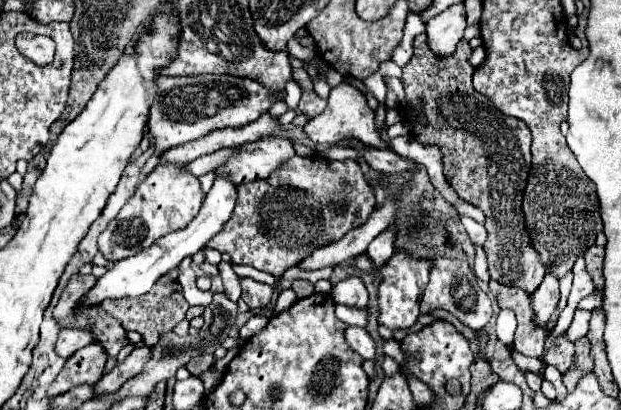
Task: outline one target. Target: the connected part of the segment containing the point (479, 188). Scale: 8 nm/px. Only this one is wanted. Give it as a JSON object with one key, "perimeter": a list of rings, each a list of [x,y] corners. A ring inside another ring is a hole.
{"perimeter":[[[421,35],[421,45],[415,45],[411,61],[403,67],[401,83],[405,87],[407,105],[401,105],[405,121],[413,123],[411,137],[423,145],[437,145],[441,149],[443,173],[457,195],[477,205],[485,215],[485,229],[489,233],[485,253],[489,261],[489,275],[503,285],[513,285],[525,293],[533,293],[543,277],[545,269],[535,249],[531,249],[527,231],[523,229],[521,197],[527,173],[531,167],[531,131],[515,117],[503,115],[491,105],[491,101],[473,89],[471,77],[475,73],[469,63],[473,49],[463,39],[457,53],[447,59],[439,59],[431,53]],[[419,109],[425,113],[427,123],[421,123],[413,113]]]}

